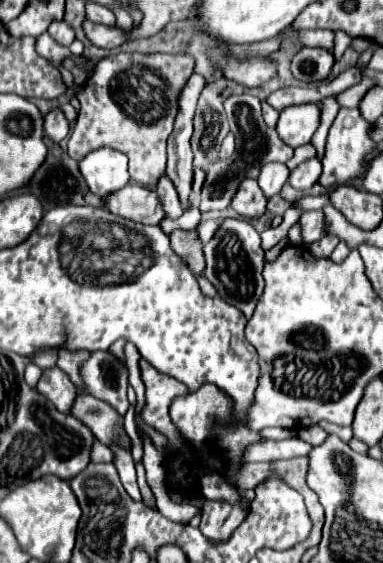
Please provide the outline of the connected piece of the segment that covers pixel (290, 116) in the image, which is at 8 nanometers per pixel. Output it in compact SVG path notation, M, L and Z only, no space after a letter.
M316 103L292 105L280 113L276 131L282 141L292 147L310 143L314 131L320 125L320 107Z

